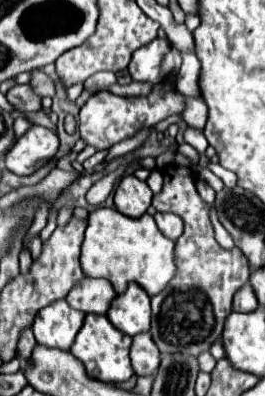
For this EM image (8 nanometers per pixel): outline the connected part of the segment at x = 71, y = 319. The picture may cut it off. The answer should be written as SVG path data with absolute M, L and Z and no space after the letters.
M61 299L43 307L37 313L31 329L35 333L37 343L69 351L69 347L75 341L75 335L83 325L83 319L85 319L83 311L71 309L67 301Z

